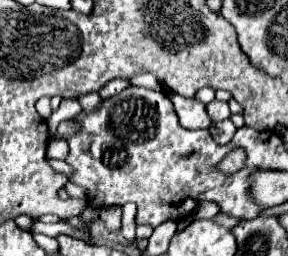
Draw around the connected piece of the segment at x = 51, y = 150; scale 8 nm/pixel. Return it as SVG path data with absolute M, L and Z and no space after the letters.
M54 137L48 145L48 157L50 159L64 159L68 155L68 145L64 143L64 139Z

